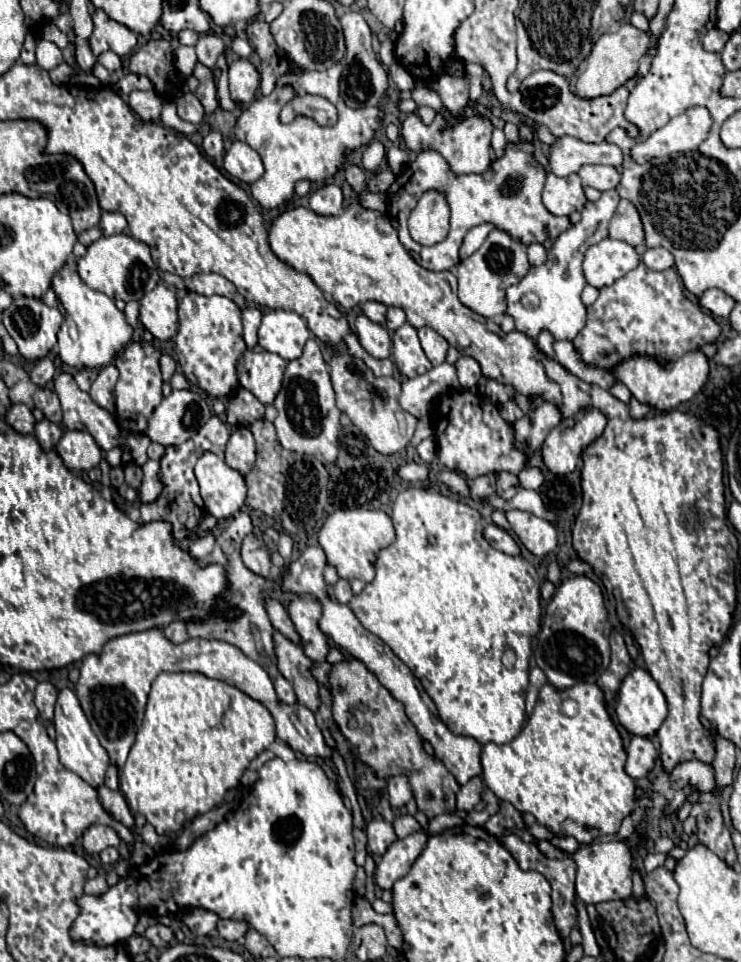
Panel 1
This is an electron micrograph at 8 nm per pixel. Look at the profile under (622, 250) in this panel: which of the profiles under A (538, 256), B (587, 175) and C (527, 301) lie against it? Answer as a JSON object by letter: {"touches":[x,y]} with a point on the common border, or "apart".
{"A":"apart","B":"apart","C":{"touches":[583,258]}}

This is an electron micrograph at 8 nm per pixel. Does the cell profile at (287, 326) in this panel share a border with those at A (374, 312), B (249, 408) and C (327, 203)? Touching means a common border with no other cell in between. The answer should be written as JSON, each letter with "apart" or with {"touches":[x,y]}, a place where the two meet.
{"A":"apart","B":"apart","C":"apart"}

